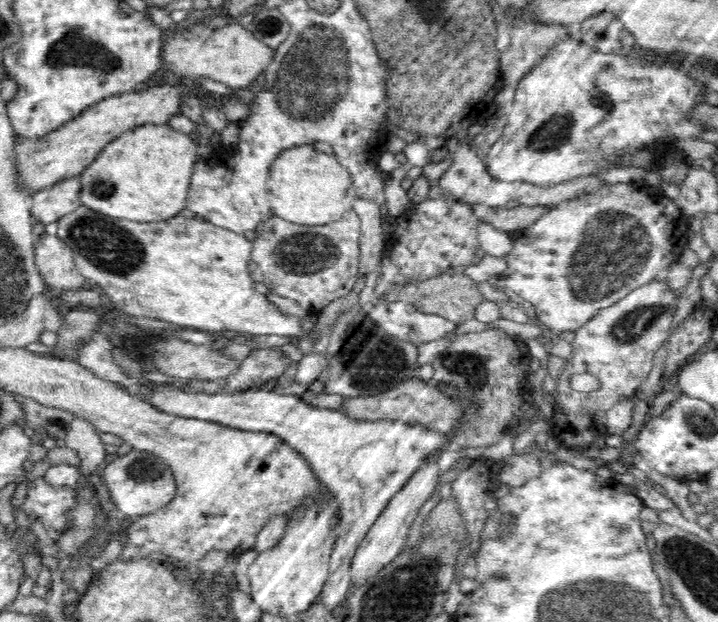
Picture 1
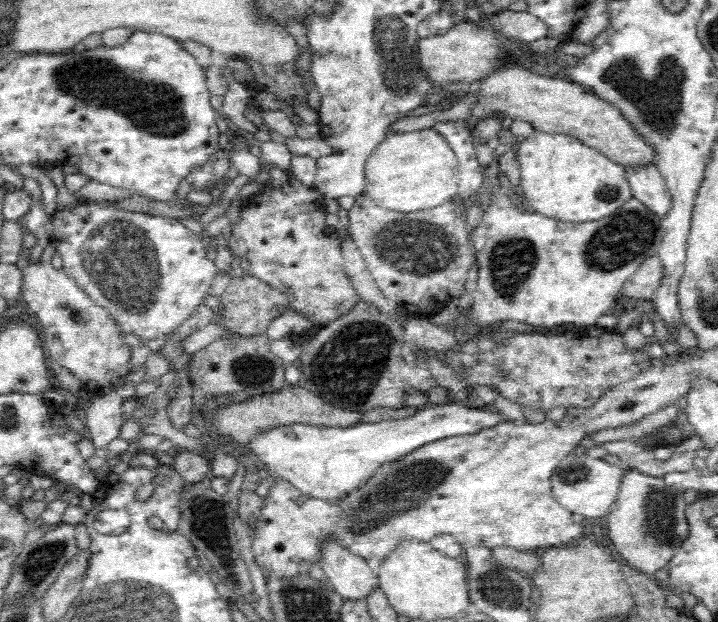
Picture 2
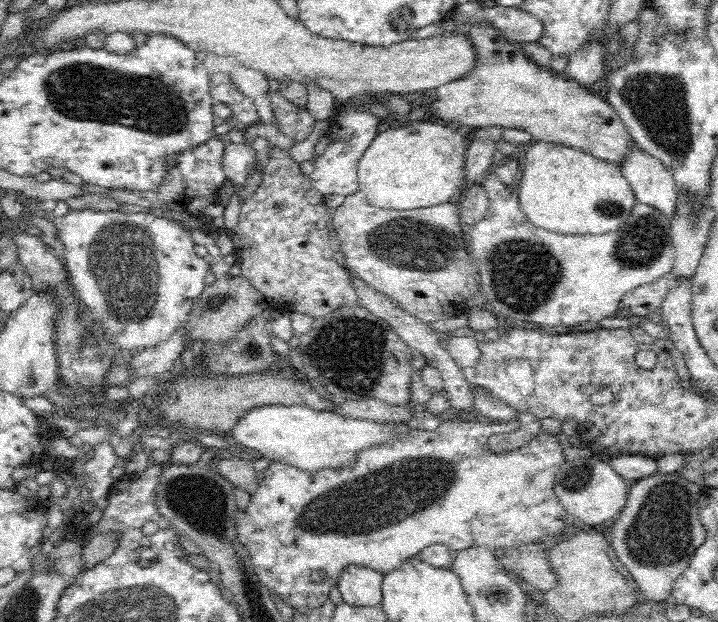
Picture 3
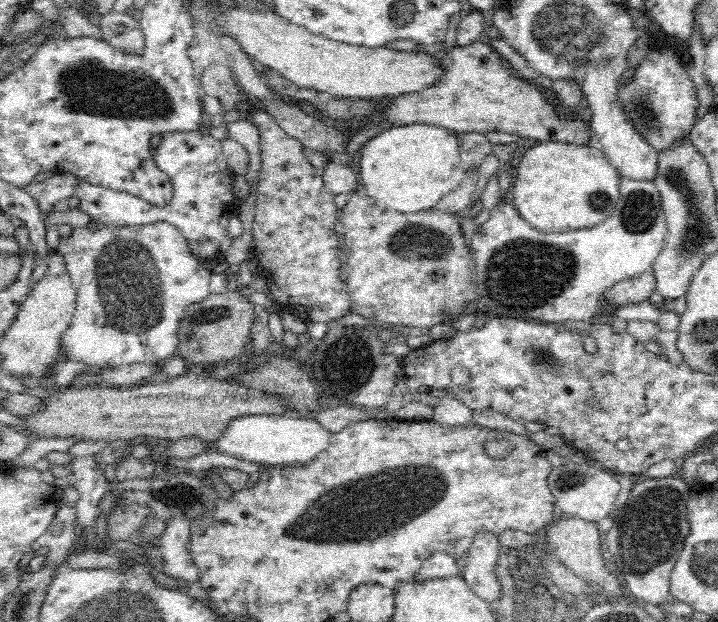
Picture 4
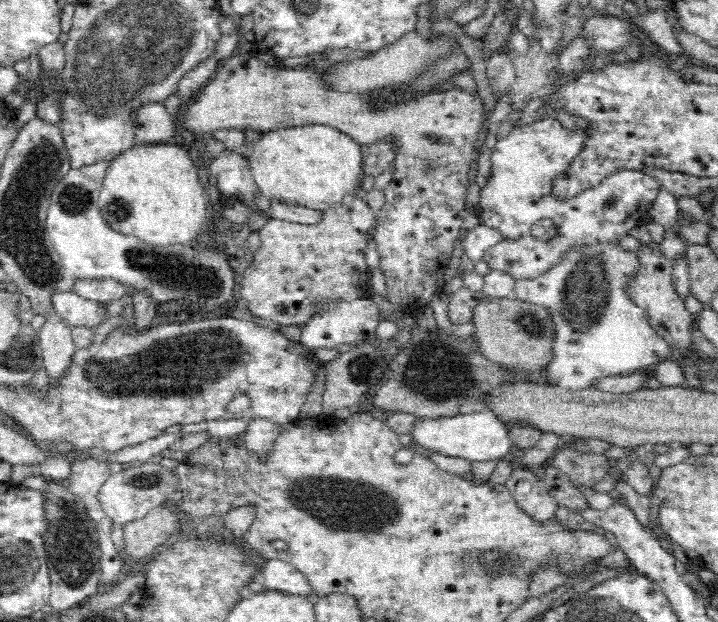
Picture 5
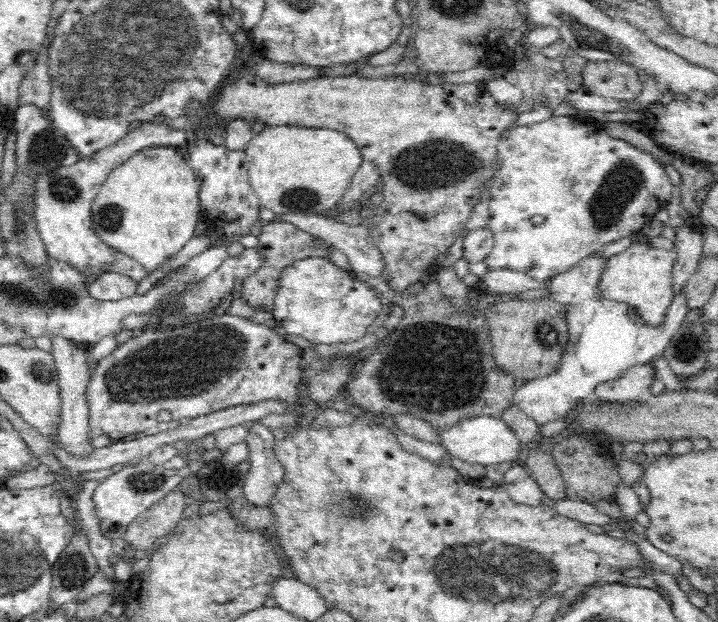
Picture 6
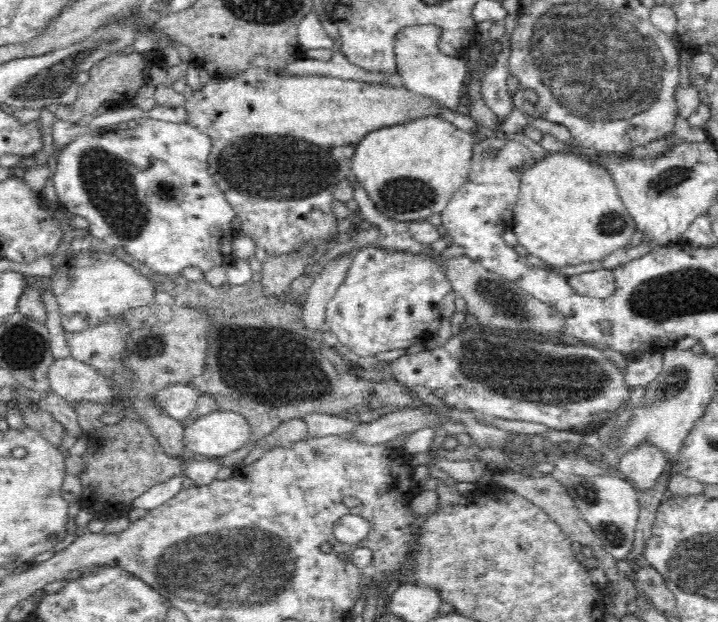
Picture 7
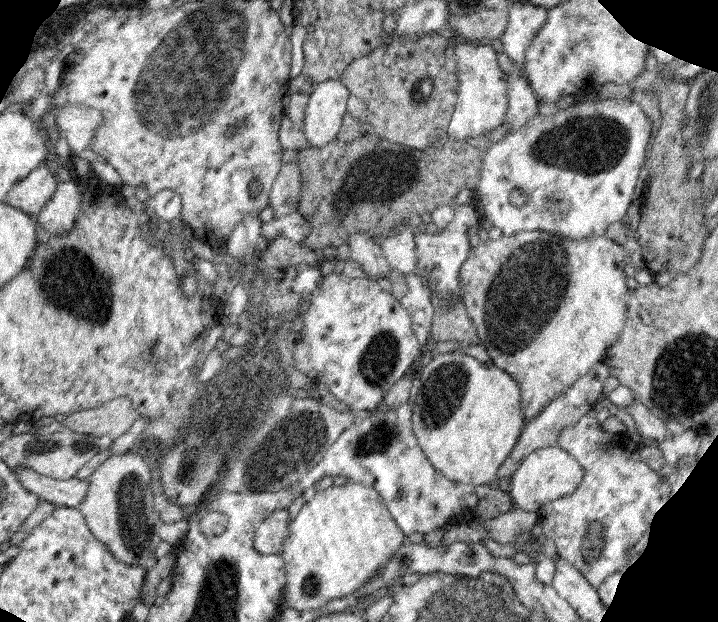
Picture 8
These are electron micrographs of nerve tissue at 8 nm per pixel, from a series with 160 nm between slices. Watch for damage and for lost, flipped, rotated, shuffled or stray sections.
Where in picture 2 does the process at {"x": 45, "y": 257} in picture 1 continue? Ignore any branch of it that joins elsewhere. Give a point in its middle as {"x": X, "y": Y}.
{"x": 643, "y": 286}

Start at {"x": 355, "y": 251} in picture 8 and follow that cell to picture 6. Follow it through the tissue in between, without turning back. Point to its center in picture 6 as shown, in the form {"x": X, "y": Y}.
{"x": 351, "y": 241}

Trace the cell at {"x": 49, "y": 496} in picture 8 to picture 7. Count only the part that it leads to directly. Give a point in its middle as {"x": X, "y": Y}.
{"x": 644, "y": 465}

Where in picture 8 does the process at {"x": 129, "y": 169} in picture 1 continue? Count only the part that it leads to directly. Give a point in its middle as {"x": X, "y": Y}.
{"x": 341, "y": 539}

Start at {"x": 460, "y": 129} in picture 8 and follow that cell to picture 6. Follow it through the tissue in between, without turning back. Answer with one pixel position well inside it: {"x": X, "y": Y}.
{"x": 641, "y": 274}

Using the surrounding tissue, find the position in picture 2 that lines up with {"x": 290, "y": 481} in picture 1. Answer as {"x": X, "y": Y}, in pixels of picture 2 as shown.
{"x": 427, "y": 483}

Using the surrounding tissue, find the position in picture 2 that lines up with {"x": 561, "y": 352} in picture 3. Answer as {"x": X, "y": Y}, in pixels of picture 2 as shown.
{"x": 550, "y": 353}

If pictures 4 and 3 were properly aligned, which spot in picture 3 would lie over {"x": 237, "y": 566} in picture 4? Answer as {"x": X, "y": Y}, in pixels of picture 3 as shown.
{"x": 246, "y": 558}

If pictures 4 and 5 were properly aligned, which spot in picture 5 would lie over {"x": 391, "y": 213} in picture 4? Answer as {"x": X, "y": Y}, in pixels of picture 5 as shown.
{"x": 326, "y": 213}

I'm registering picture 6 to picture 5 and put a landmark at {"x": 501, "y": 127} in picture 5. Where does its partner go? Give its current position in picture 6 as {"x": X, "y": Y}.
{"x": 502, "y": 127}

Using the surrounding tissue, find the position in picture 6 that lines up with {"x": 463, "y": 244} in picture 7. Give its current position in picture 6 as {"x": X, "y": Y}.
{"x": 242, "y": 245}

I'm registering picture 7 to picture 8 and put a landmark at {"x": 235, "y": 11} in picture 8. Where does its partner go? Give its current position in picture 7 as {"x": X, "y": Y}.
{"x": 161, "y": 565}

